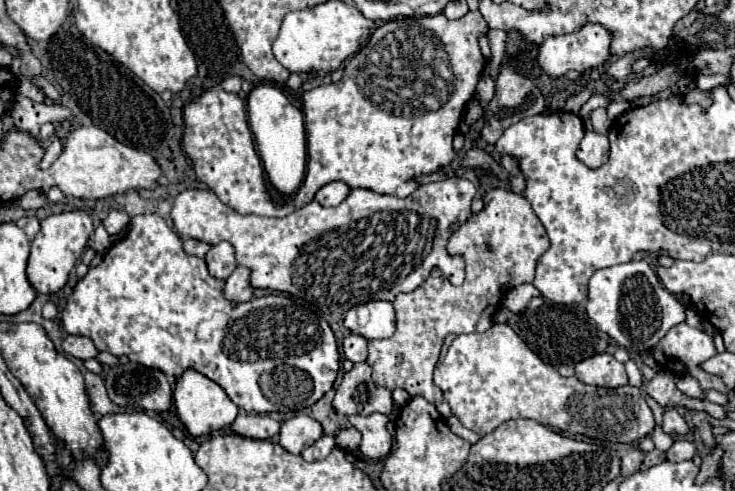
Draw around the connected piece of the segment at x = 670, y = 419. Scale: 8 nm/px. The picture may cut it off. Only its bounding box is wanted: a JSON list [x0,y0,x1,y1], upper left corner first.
[664,408,688,434]

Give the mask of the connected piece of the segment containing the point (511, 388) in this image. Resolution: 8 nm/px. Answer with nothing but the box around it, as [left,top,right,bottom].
[434,324,654,444]

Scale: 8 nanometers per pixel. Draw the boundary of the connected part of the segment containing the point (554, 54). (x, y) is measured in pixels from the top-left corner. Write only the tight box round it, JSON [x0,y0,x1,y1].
[538,24,614,78]

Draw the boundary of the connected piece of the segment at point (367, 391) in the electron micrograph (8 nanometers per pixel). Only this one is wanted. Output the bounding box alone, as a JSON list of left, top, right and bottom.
[332,362,392,416]

